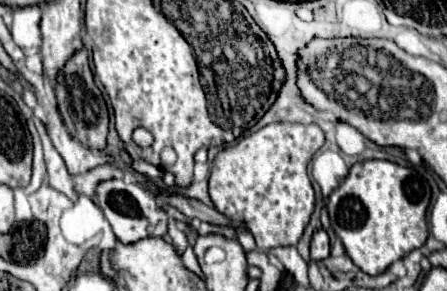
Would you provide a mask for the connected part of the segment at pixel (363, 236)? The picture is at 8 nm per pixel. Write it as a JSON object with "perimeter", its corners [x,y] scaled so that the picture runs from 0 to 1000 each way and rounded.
{"perimeter":[[[810,553],[787,567],[779,608],[743,656],[734,732],[774,876],[814,938],[850,945],[881,897],[949,842],[957,814],[957,698],[962,643],[931,581],[877,553]]]}

